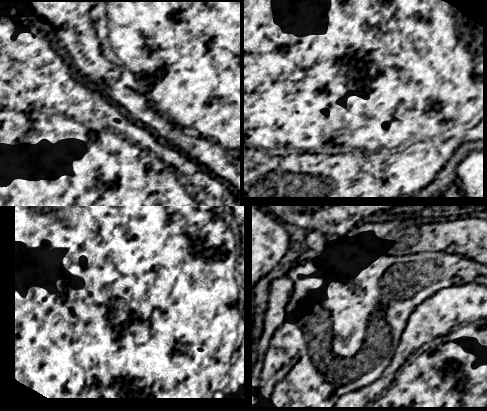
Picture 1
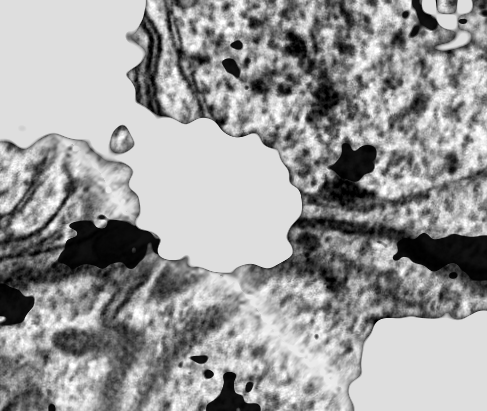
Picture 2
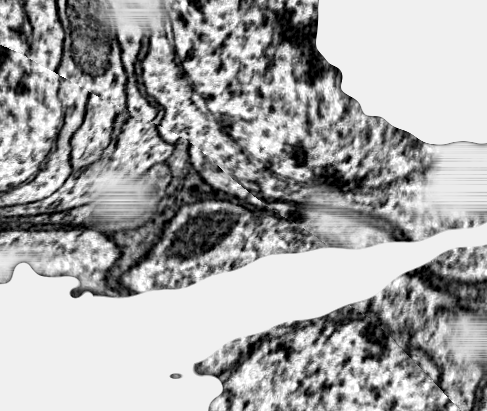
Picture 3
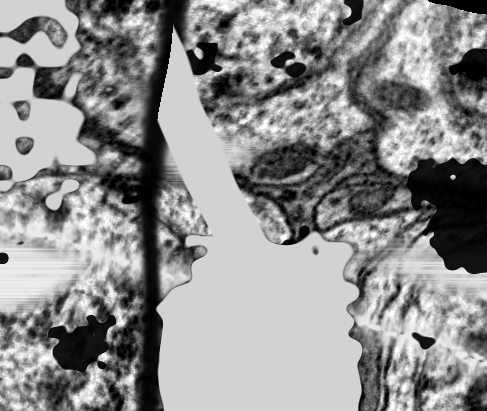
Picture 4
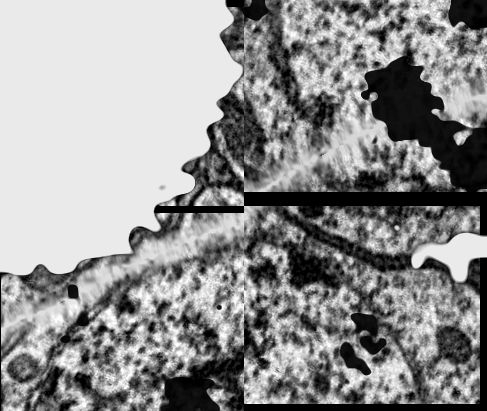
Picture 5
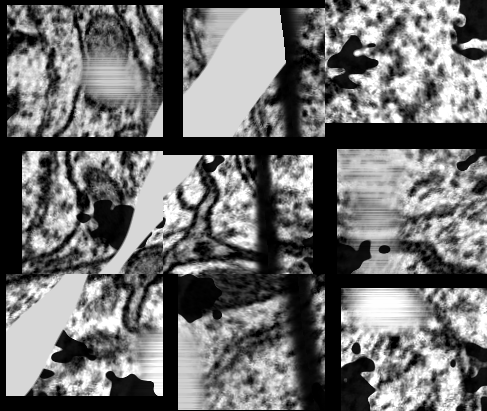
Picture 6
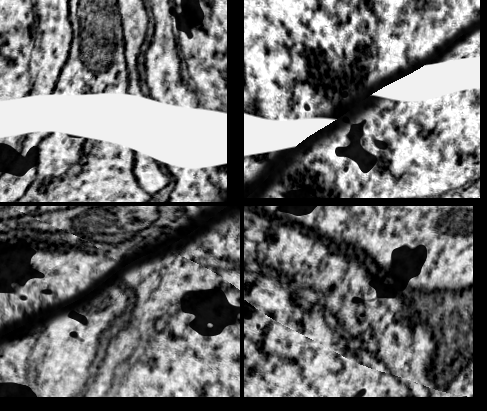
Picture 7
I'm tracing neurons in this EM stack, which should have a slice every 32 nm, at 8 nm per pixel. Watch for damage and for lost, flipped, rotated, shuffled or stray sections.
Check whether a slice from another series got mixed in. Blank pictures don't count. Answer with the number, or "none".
1

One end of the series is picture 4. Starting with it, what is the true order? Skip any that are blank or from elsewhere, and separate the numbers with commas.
4, 7, 3, 5, 2, 6

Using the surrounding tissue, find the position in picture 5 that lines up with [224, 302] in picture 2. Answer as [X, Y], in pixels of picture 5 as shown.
[281, 96]

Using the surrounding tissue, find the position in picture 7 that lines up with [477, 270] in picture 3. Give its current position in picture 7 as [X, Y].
[440, 272]

